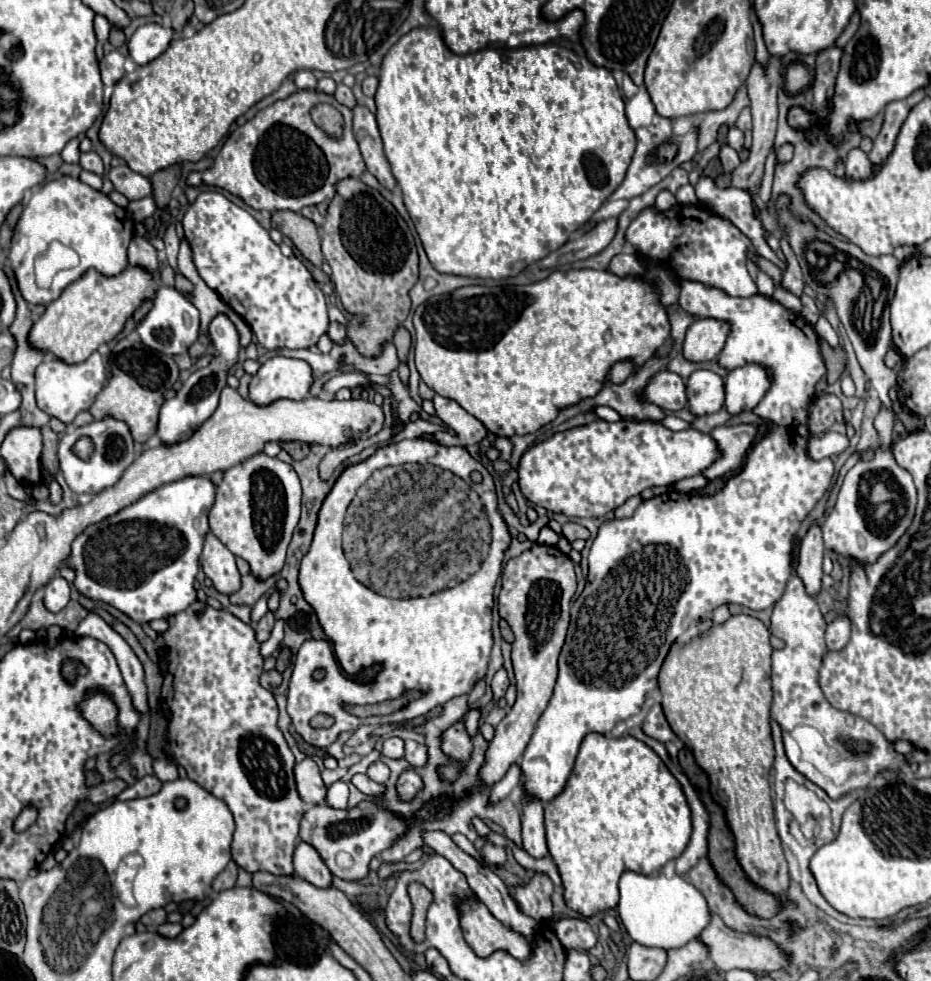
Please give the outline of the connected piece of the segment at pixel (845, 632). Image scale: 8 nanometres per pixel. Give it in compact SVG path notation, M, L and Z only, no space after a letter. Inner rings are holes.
M839 617L835 619L829 627L827 627L827 633L825 633L825 641L827 641L827 647L831 651L841 651L847 643L849 643L849 619L847 617Z

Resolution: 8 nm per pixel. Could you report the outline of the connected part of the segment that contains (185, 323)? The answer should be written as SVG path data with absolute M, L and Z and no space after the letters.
M161 285L155 293L151 311L143 317L141 323L135 325L135 333L147 347L153 347L155 351L161 351L165 355L187 353L187 349L199 337L199 311L183 293L179 293L173 287Z

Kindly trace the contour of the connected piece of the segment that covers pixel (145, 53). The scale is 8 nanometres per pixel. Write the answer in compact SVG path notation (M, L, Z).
M147 23L147 25L139 27L133 33L133 37L129 39L129 43L127 43L129 57L137 65L145 65L145 63L153 61L155 57L159 57L167 49L171 39L173 39L171 29L165 29L155 23Z

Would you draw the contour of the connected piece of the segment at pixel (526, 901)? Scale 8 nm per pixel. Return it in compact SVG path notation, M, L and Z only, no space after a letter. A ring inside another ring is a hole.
M535 873L535 877L525 885L515 885L509 889L517 909L533 919L551 919L551 879L543 873Z

